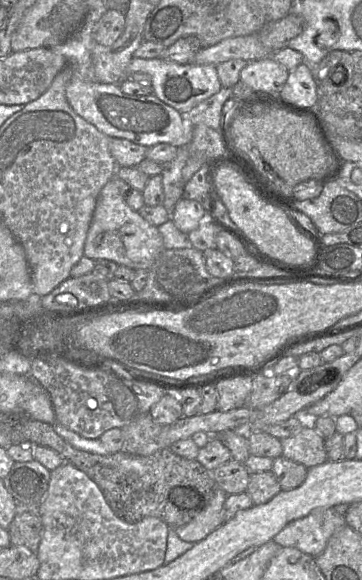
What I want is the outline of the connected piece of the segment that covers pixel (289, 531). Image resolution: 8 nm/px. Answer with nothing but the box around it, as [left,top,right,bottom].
[272,508,345,557]

